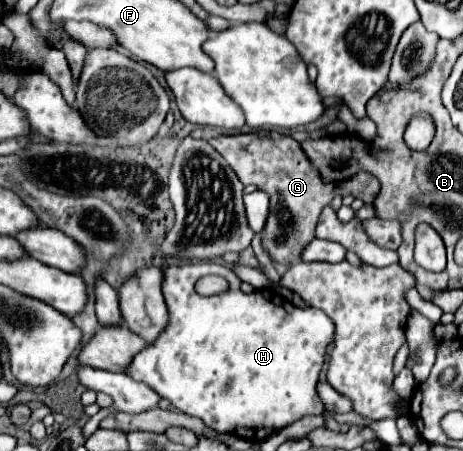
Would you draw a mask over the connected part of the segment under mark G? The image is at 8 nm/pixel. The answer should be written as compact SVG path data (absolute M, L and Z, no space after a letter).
M262 129L252 133L238 135L220 135L208 139L208 143L228 161L238 179L248 185L256 185L260 191L270 195L270 215L262 235L262 247L270 253L276 263L292 265L300 261L304 245L314 239L314 229L318 223L320 211L336 197L360 197L364 203L372 203L380 191L380 181L366 171L356 173L352 179L342 183L322 183L318 171L312 167L308 157L302 153L298 141L288 135L282 135L276 129Z

